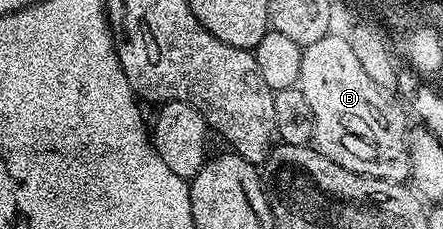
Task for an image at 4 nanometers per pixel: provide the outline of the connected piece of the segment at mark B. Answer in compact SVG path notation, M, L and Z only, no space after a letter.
M331 33L320 37L320 41L312 41L312 45L302 48L300 75L297 87L304 93L314 118L313 146L328 157L328 161L336 161L344 169L364 177L376 177L380 181L406 183L410 179L410 149L408 146L408 130L406 131L406 115L402 107L390 96L387 88L376 85L368 73L364 73L364 65L352 53L352 45L345 34Z

